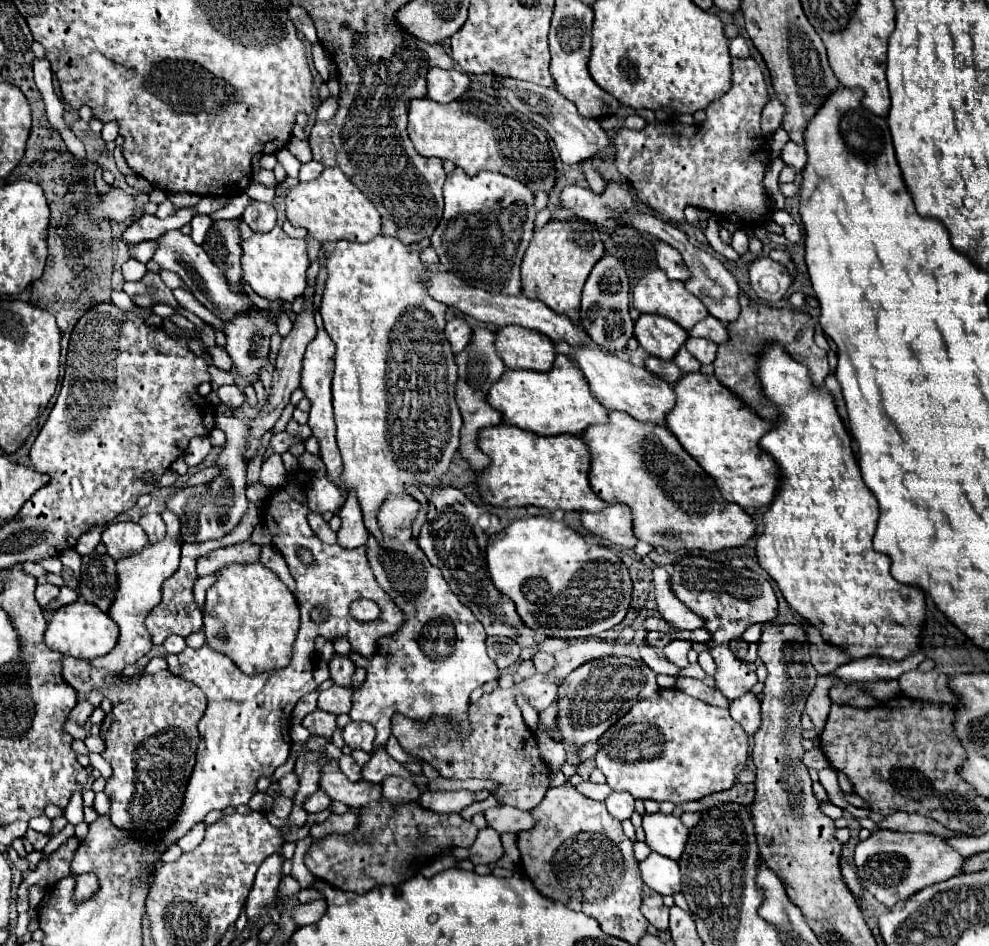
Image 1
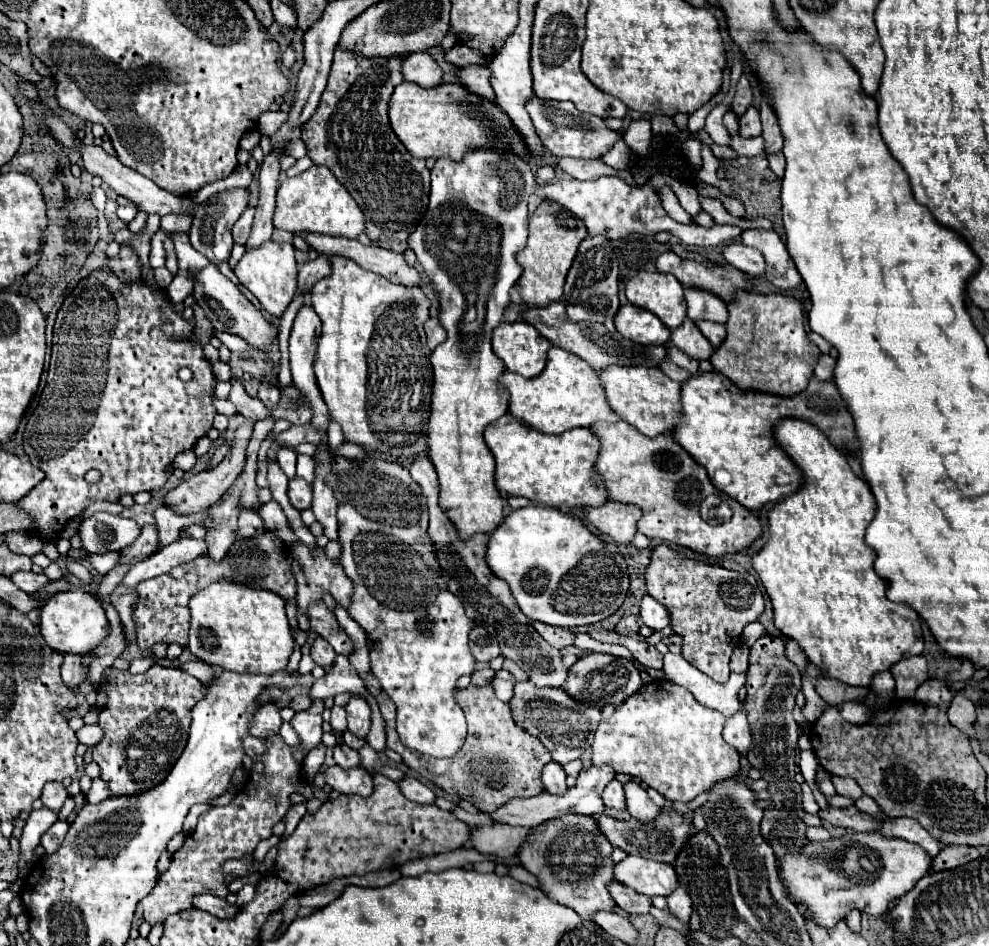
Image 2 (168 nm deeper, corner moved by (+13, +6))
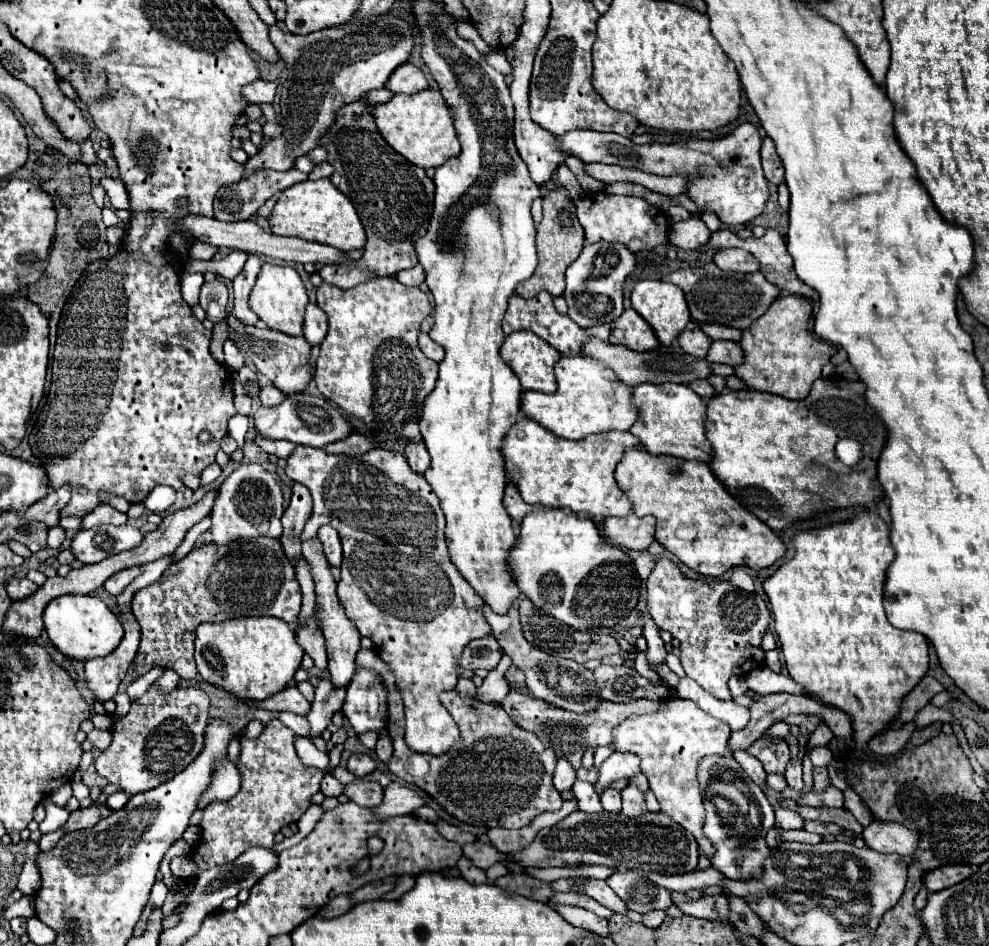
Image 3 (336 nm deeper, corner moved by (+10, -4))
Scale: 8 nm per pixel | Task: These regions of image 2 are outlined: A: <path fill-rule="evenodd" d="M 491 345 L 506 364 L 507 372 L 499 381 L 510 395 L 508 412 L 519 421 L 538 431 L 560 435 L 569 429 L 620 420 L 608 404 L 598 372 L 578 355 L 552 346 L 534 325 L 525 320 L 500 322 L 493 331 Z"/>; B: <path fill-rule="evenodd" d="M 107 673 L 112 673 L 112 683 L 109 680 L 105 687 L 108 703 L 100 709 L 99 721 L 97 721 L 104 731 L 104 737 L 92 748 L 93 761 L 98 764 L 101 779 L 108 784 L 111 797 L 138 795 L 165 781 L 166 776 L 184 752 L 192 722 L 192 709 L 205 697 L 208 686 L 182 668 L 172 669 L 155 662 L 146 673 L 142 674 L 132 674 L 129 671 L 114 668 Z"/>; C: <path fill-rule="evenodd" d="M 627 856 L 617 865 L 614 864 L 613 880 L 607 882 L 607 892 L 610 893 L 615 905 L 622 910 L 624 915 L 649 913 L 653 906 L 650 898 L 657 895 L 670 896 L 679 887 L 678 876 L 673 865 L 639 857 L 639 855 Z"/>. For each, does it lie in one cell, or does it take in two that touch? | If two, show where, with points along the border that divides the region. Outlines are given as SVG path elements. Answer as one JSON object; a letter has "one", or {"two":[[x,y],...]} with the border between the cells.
{"A":{"two":[[552,346],[546,353],[546,364],[539,375],[526,378],[512,370],[507,371]]},"B":"one","C":{"two":[[613,880],[617,880],[649,898]]}}

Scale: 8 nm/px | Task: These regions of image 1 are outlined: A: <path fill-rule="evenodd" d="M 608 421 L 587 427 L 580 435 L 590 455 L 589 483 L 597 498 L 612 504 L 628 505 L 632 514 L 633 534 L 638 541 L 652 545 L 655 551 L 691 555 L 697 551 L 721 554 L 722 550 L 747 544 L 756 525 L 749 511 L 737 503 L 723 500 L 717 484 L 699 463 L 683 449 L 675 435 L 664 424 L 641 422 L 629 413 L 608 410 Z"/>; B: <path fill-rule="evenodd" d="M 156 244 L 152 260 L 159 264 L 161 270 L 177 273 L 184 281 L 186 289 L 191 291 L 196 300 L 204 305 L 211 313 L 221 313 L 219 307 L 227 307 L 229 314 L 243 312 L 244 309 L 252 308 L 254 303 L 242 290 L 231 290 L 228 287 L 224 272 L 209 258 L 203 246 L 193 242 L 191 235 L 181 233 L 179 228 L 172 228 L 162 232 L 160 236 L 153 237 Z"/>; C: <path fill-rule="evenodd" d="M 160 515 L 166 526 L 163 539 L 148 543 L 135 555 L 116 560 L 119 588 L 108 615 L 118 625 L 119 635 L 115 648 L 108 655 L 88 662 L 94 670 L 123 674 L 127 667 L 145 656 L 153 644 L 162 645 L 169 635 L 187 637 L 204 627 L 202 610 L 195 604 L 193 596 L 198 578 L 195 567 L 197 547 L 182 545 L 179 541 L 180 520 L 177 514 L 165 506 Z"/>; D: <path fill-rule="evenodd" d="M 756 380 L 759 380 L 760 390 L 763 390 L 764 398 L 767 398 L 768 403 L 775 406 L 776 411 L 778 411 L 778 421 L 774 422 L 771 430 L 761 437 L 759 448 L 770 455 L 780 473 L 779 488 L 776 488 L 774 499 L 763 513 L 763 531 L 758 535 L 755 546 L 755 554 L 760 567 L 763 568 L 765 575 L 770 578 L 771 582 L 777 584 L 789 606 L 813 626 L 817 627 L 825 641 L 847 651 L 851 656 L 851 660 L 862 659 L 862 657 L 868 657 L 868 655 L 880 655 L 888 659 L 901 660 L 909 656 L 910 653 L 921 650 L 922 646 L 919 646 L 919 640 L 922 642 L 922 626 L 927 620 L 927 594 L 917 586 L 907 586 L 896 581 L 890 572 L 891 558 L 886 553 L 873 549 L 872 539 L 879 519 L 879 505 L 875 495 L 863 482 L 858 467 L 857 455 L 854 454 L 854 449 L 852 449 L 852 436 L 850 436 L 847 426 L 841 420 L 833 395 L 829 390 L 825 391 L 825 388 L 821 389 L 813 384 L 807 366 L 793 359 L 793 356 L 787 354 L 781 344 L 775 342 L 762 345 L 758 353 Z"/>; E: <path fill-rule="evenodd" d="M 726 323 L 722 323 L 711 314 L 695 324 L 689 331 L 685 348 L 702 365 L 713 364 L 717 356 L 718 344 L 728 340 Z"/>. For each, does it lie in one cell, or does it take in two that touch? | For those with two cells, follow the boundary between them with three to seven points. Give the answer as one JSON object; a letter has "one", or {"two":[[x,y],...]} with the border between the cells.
{"A":"one","B":"one","C":{"two":[[182,545],[176,570],[162,585],[158,603],[143,620],[143,626],[154,643]]},"D":"one","E":{"two":[[689,336],[705,337],[717,344]]}}

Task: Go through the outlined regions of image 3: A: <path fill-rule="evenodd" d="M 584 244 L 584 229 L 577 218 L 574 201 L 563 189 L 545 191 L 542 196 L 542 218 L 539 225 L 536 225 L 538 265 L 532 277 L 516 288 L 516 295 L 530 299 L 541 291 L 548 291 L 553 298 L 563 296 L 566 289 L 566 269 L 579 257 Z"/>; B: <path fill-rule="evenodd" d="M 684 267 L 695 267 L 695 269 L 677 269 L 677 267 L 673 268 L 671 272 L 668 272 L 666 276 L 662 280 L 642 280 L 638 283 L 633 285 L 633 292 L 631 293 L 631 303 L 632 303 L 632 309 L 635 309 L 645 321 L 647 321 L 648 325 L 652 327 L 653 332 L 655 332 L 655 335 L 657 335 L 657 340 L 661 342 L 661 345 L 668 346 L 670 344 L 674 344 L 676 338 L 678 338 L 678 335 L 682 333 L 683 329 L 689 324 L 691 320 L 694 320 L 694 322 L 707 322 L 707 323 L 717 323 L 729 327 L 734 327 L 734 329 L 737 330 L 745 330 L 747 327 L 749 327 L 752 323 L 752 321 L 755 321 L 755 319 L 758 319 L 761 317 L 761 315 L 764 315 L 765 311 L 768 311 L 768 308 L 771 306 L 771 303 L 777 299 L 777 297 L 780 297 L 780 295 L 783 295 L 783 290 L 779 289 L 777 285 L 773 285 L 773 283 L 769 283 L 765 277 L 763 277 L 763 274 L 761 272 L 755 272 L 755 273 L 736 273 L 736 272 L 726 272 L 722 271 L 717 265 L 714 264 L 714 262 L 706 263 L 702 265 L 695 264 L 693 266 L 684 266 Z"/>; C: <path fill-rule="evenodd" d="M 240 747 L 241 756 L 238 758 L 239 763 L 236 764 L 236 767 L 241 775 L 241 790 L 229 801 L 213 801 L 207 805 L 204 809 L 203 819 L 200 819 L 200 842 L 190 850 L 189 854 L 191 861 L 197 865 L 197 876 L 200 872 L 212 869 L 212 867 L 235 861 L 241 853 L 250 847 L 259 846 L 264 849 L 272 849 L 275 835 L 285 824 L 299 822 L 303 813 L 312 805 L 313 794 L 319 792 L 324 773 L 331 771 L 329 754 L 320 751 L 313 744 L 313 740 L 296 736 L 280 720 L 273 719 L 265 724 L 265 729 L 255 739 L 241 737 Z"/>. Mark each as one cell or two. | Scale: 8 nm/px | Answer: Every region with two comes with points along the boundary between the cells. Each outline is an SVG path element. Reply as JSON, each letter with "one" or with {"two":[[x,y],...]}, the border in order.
{"A":"one","B":{"two":[[662,279],[674,283],[680,288],[692,319]]},"C":{"two":[[296,736],[293,739],[293,746],[298,758],[305,765],[319,768],[324,772]]}}

